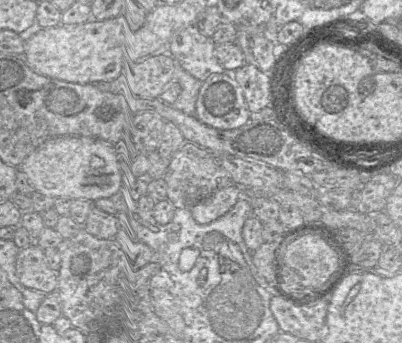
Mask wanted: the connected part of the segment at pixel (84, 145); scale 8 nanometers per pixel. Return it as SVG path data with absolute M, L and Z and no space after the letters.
M64 136L50 139L18 167L29 187L52 198L96 201L109 198L123 187L123 173L115 144L97 138Z

